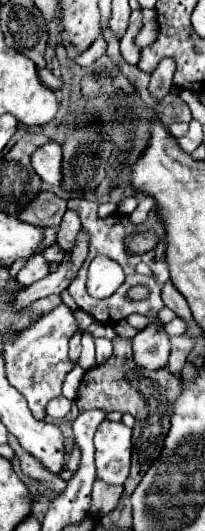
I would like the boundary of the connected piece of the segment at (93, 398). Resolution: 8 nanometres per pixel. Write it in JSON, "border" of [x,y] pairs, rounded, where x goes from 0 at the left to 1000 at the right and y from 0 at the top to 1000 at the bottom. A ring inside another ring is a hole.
{"border":[[[561,637],[561,659],[551,670],[493,685],[493,689],[454,689],[444,697],[415,701],[366,761],[385,768],[385,776],[415,772],[580,772],[580,776],[629,776],[659,787],[659,802],[649,802],[649,859],[639,859],[639,896],[698,896],[727,878],[776,863],[795,840],[805,840],[805,817],[824,814],[824,787],[844,776],[844,757],[873,750],[883,731],[873,731],[873,708],[824,701],[815,693],[785,697],[707,697],[688,689],[668,689],[649,682],[649,667],[639,667],[639,637]]]}

